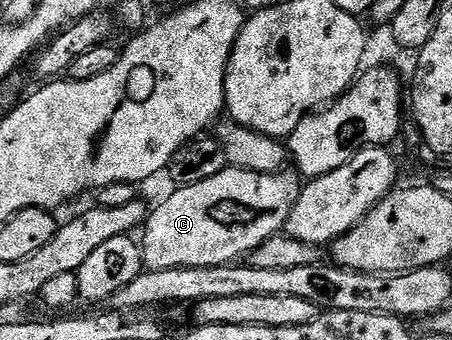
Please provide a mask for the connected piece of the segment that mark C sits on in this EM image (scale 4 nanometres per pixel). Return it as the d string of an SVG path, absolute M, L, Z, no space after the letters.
M229 168L218 172L218 176L210 176L210 180L202 180L202 184L182 186L173 189L172 195L149 213L147 222L142 227L144 242L142 253L144 265L149 270L162 268L206 268L207 266L226 266L236 264L243 256L251 255L270 236L281 233L298 200L302 182L295 173L277 172L275 174L259 174L249 170Z

